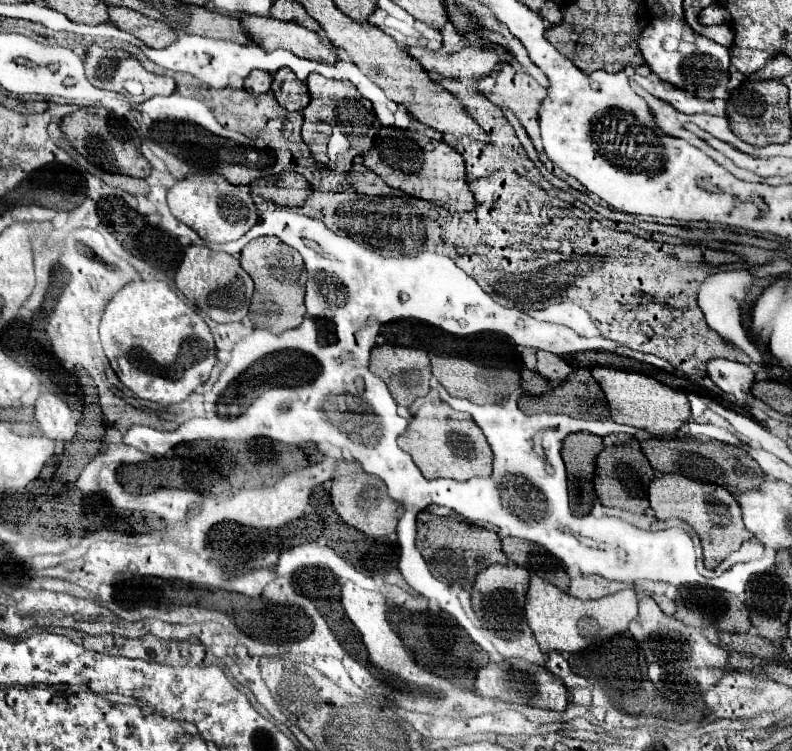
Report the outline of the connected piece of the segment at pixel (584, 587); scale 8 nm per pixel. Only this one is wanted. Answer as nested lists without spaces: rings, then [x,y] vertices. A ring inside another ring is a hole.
[[[582,575],[582,577],[570,581],[568,593],[578,599],[600,599],[600,597],[616,593],[618,589],[622,589],[622,583],[608,581],[600,575]]]

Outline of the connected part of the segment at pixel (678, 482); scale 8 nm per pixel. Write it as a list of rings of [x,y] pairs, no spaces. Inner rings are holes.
[[[678,473],[658,475],[648,487],[648,501],[658,519],[678,517],[698,533],[704,549],[704,565],[708,569],[714,569],[720,561],[724,561],[732,551],[736,551],[744,541],[752,537],[752,533],[742,523],[736,499],[726,489],[714,483],[694,481]]]

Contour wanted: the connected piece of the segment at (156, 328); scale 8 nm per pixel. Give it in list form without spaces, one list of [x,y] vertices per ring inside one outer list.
[[[130,281],[106,305],[100,321],[100,341],[112,369],[136,397],[172,405],[184,401],[198,385],[208,381],[216,365],[214,339],[204,319],[200,315],[198,319],[188,317],[188,313],[190,307],[164,281]]]

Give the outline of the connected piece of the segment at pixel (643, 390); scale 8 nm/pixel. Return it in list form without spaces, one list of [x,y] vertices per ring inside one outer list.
[[[592,367],[592,377],[600,383],[610,405],[610,415],[616,423],[644,429],[654,437],[668,437],[676,433],[690,417],[690,403],[686,393],[662,385],[652,377],[612,367]]]

